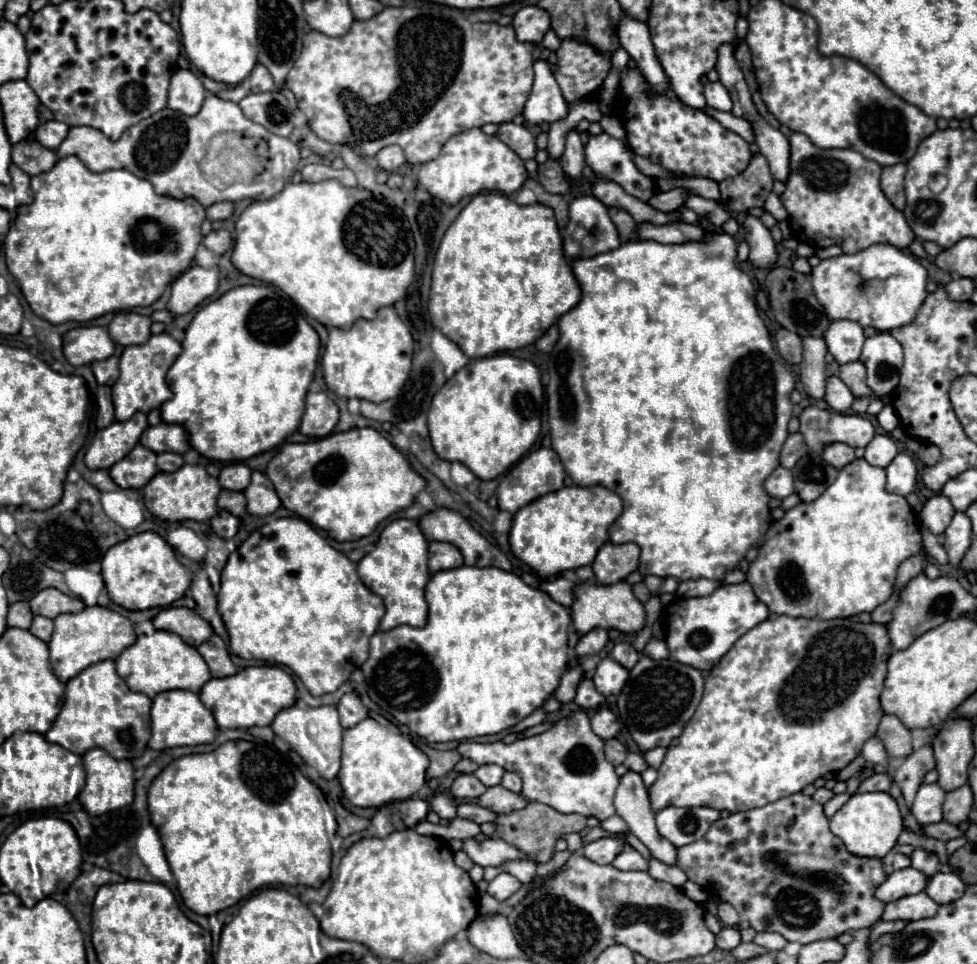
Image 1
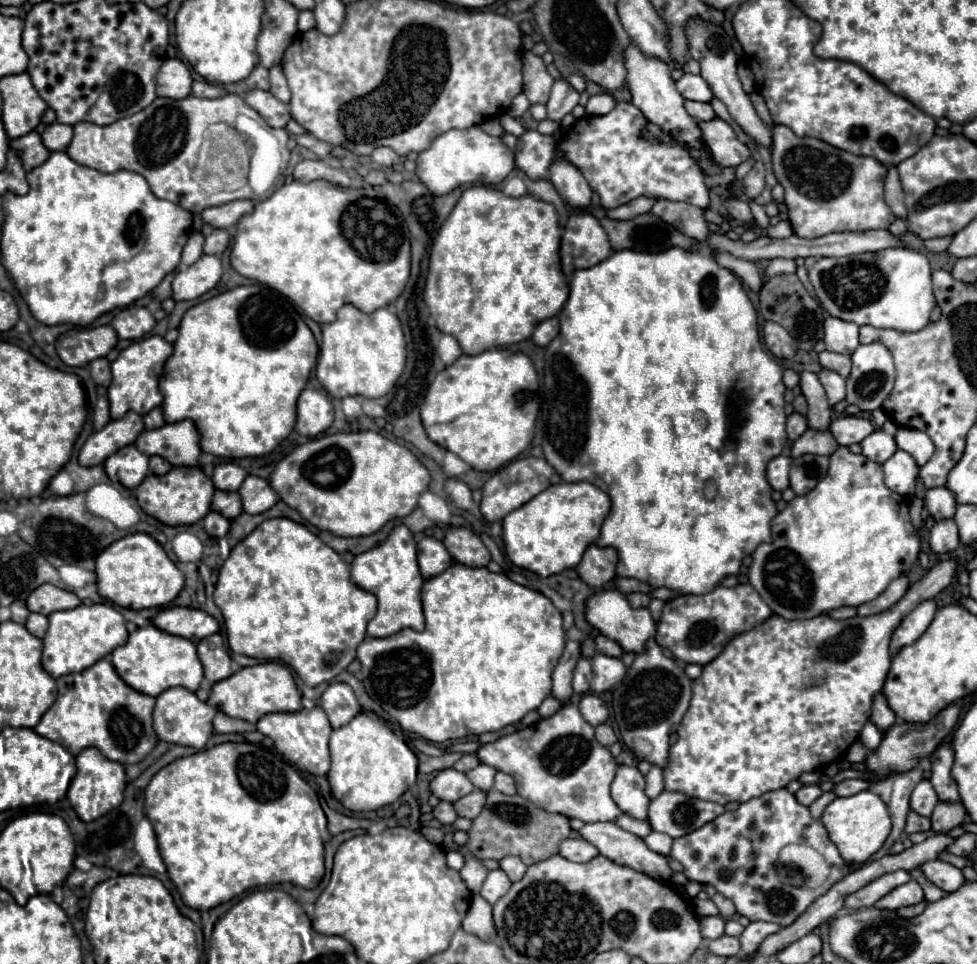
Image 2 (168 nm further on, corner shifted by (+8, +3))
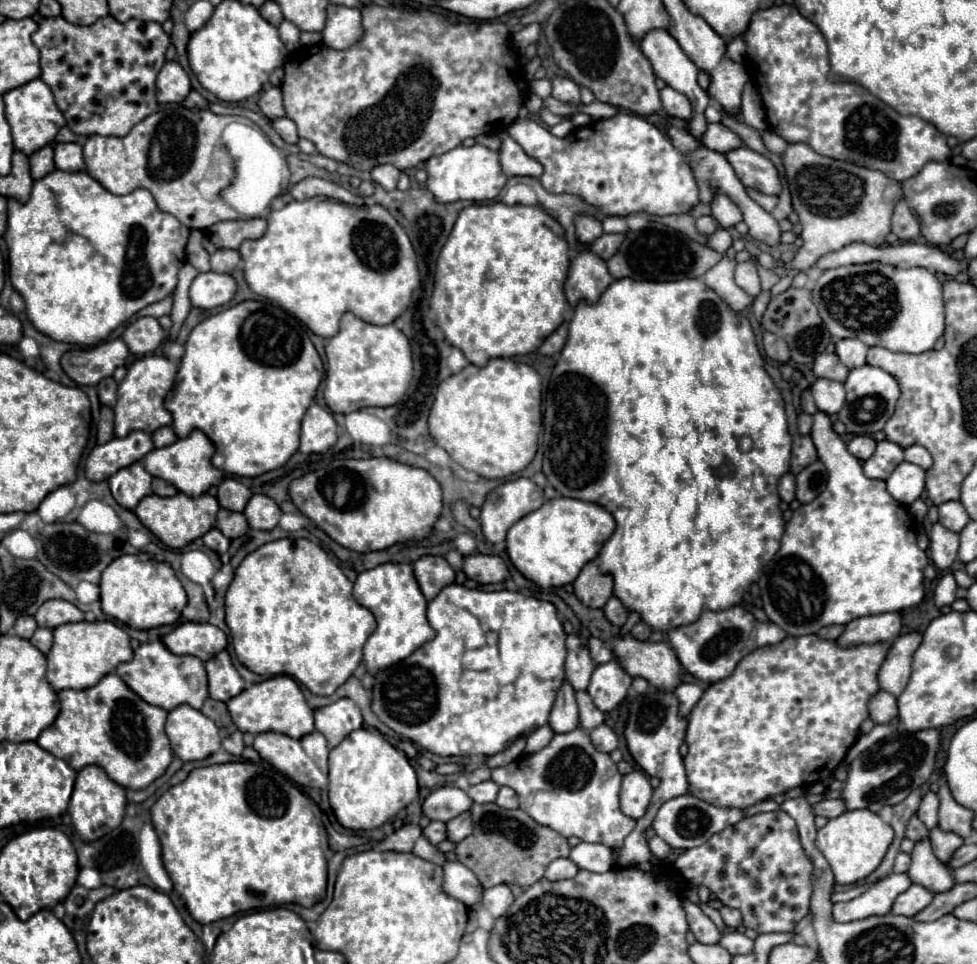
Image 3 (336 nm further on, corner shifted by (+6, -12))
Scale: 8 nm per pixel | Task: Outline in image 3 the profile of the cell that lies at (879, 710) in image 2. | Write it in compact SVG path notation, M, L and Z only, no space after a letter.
M879 691L869 701L869 717L877 725L889 725L897 717L897 701L891 693Z

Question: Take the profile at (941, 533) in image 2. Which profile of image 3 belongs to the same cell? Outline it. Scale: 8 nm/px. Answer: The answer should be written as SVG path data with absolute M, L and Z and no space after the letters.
M935 523L929 535L929 551L931 551L931 561L935 563L937 569L941 571L949 569L951 563L957 559L959 535Z

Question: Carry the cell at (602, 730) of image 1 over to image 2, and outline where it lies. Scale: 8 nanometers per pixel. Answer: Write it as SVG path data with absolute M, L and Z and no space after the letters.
M583 694L579 700L579 710L591 726L599 726L607 720L607 706L595 694Z

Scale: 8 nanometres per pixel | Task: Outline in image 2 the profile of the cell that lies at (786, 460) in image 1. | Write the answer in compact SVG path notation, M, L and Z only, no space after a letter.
M793 412L787 418L787 434L789 434L789 444L793 444L803 432L807 430L807 418L799 412Z

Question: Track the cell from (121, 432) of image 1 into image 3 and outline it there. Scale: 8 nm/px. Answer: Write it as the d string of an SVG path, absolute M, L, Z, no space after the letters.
M131 431L127 437L113 437L105 445L97 445L85 463L85 475L89 481L105 481L109 475L129 463L141 461L153 449L153 441L143 431Z

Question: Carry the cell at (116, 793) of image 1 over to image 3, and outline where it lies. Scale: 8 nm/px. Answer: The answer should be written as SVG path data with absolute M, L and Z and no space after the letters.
M89 765L77 773L77 787L73 789L69 801L69 815L73 819L73 827L83 837L83 841L101 839L101 835L107 835L109 831L119 827L125 815L125 805L127 805L125 789L111 781L101 767Z

